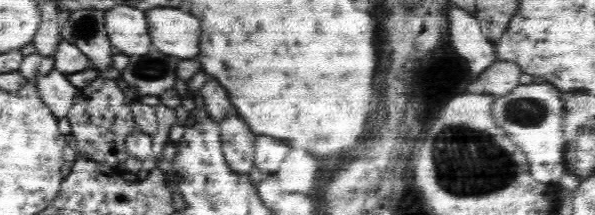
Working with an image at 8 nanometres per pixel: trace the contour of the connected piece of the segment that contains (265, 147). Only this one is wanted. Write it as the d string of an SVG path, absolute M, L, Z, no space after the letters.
M256 135L254 144L254 166L264 174L275 174L283 159L292 148L281 140L265 135Z

